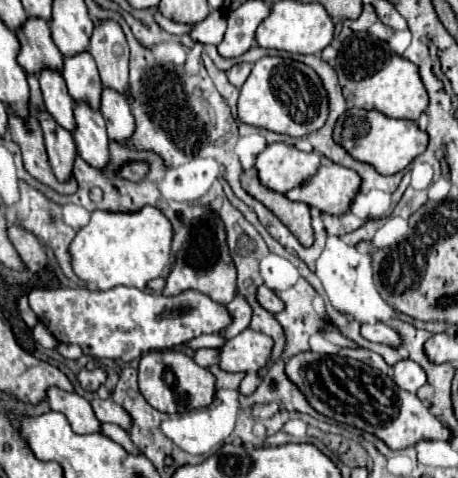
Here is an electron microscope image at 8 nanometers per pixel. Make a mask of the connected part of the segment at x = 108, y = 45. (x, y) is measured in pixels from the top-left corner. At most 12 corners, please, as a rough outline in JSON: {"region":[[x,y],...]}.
{"region":[[116,21],[94,29],[102,83],[130,99],[128,43]]}

